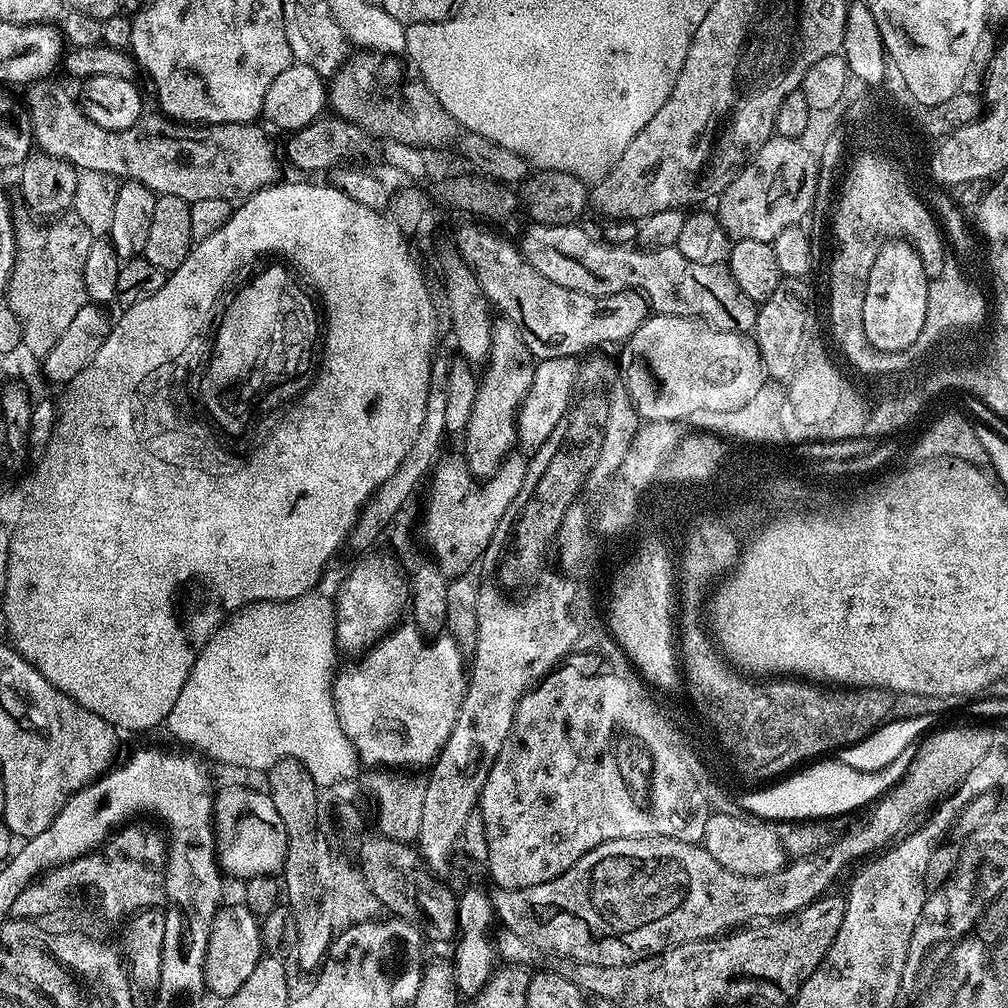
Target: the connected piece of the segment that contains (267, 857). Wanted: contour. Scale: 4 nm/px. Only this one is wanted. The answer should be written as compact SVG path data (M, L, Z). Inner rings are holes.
M236 784L230 785L229 788L224 789L221 793L219 791L214 798L214 827L216 830L218 859L223 871L229 877L271 876L277 871L278 810L274 810L274 802L268 796L267 791L260 790L260 792L255 792L252 788L239 788Z

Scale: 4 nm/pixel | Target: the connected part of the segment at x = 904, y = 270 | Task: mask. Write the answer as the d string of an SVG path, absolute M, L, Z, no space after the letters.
M904 246L901 252L888 252L882 250L874 264L874 270L870 272L868 285L866 286L866 302L864 302L864 324L866 334L872 336L872 344L880 344L880 348L899 348L907 353L908 349L918 341L925 321L927 290L929 275L924 270L924 263L920 253L911 246Z

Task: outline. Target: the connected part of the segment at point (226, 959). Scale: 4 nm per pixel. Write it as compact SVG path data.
M230 904L221 907L212 923L212 934L207 944L204 959L205 989L220 1000L232 997L242 988L242 983L250 978L263 951L263 935L259 919L246 904Z

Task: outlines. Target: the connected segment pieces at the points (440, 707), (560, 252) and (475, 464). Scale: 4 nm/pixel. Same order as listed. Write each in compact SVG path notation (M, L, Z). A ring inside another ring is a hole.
M397 626L391 629L361 655L365 656L357 662L356 668L344 668L341 672L339 669L335 673L332 700L336 703L336 717L346 738L356 749L361 765L431 765L450 738L450 730L454 730L466 687L466 658L460 653L452 635L443 634L427 644L425 633L416 626L411 628Z
M532 226L532 236L522 236L518 247L523 252L526 259L532 263L534 270L538 270L538 274L542 274L546 278L550 278L550 282L554 282L558 286L566 286L566 290L578 290L582 294L590 294L591 296L609 296L610 294L618 294L619 292L639 292L645 300L648 301L653 313L662 315L676 315L697 317L707 322L714 328L728 332L751 333L756 326L756 315L758 313L757 305L750 299L746 293L738 286L738 282L732 279L731 271L724 264L707 264L706 262L690 262L686 258L686 254L679 252L676 247L670 248L649 248L647 246L635 246L631 248L628 244L603 244L600 240L592 240L592 236L588 232L583 232L580 226Z
M497 319L492 325L492 353L486 364L486 382L481 383L464 432L464 452L468 455L466 467L473 477L495 477L501 471L500 463L518 444L518 417L538 363L524 341L524 333L515 323Z

